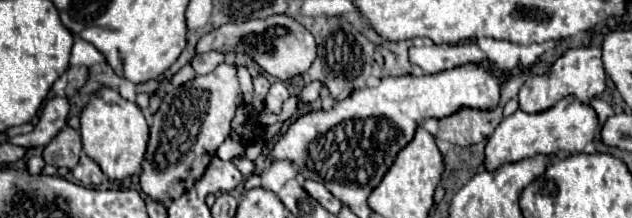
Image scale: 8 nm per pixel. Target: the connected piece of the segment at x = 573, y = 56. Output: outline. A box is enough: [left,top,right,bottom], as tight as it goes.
[519,48,607,114]

